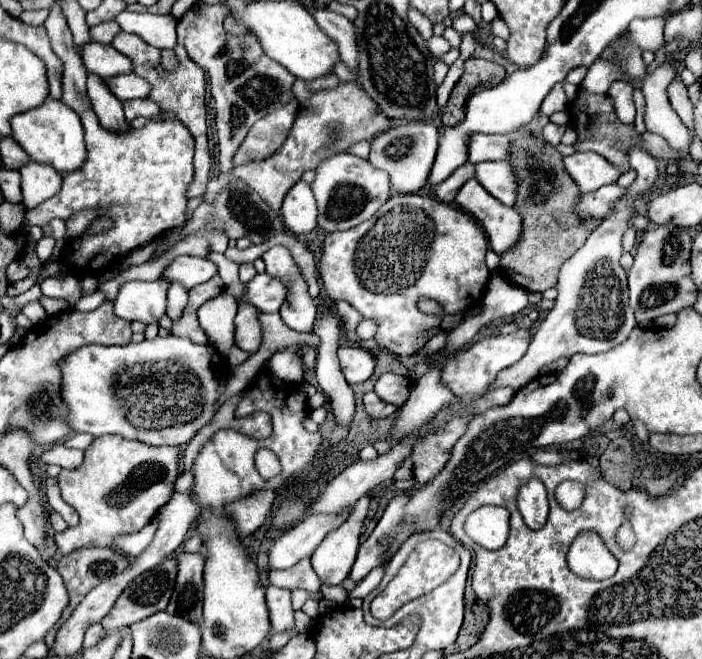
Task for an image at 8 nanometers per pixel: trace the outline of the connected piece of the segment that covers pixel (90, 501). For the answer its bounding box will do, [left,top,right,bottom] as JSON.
[47,435,179,569]

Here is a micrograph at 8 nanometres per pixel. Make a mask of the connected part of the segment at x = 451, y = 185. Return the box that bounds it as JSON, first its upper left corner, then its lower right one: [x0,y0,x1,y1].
[435,163,473,203]

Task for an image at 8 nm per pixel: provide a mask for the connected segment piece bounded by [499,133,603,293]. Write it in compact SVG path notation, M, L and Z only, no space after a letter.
M515 133L511 157L507 163L515 167L515 177L519 181L513 209L521 215L523 229L515 247L501 255L499 267L505 277L511 277L509 281L523 287L525 291L543 293L545 289L555 287L561 263L583 245L589 233L595 231L603 219L579 217L575 213L575 205L581 193L571 177L567 177L567 171L563 169L563 155L555 145L545 143L533 133Z

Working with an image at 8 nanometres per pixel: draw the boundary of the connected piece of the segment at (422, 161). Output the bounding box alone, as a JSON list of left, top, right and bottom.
[369,121,439,195]

